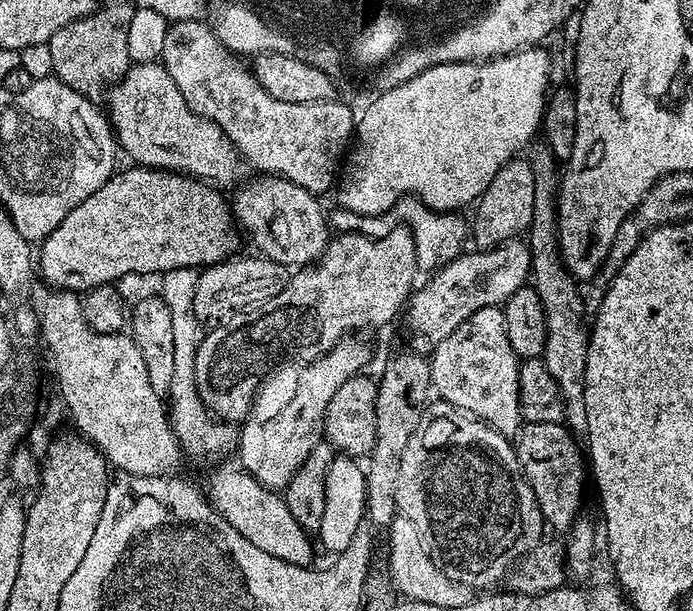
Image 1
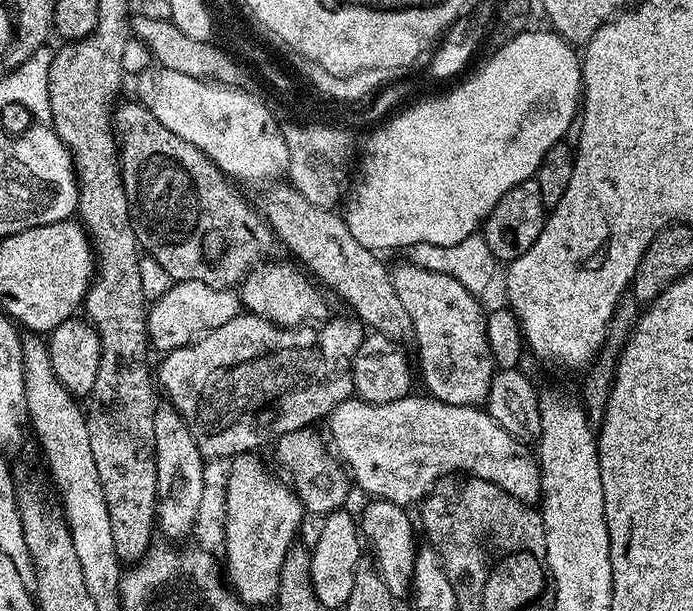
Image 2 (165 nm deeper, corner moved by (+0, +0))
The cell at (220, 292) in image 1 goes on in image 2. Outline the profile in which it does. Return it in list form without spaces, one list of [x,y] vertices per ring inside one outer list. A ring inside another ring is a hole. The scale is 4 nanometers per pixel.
[[[181,280],[158,300],[151,301],[146,312],[148,338],[153,349],[167,354],[175,348],[186,347],[208,332],[218,330],[242,312],[240,297],[226,288],[206,286],[197,280]]]

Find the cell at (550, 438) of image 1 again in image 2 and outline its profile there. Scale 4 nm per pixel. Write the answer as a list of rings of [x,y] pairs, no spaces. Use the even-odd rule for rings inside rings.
[[[409,394],[385,404],[367,404],[362,399],[349,398],[329,413],[326,425],[331,451],[332,448],[336,451],[335,459],[350,473],[355,487],[357,484],[362,491],[369,492],[369,497],[378,500],[389,500],[401,506],[419,505],[433,491],[432,483],[443,472],[461,468],[462,471],[469,472],[469,477],[509,492],[515,500],[532,502],[535,496],[537,499],[541,495],[537,461],[533,457],[531,460],[528,456],[520,456],[521,441],[502,430],[483,407],[471,404],[454,406],[434,399],[430,394],[423,395]]]

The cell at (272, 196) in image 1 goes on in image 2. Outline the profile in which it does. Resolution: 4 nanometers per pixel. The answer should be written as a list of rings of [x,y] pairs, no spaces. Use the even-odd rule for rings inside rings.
[[[264,262],[253,268],[244,279],[244,283],[239,285],[238,295],[241,305],[249,313],[260,316],[282,329],[323,321],[329,313],[323,298],[320,297],[321,289],[295,263],[292,263],[293,265],[272,263]]]

